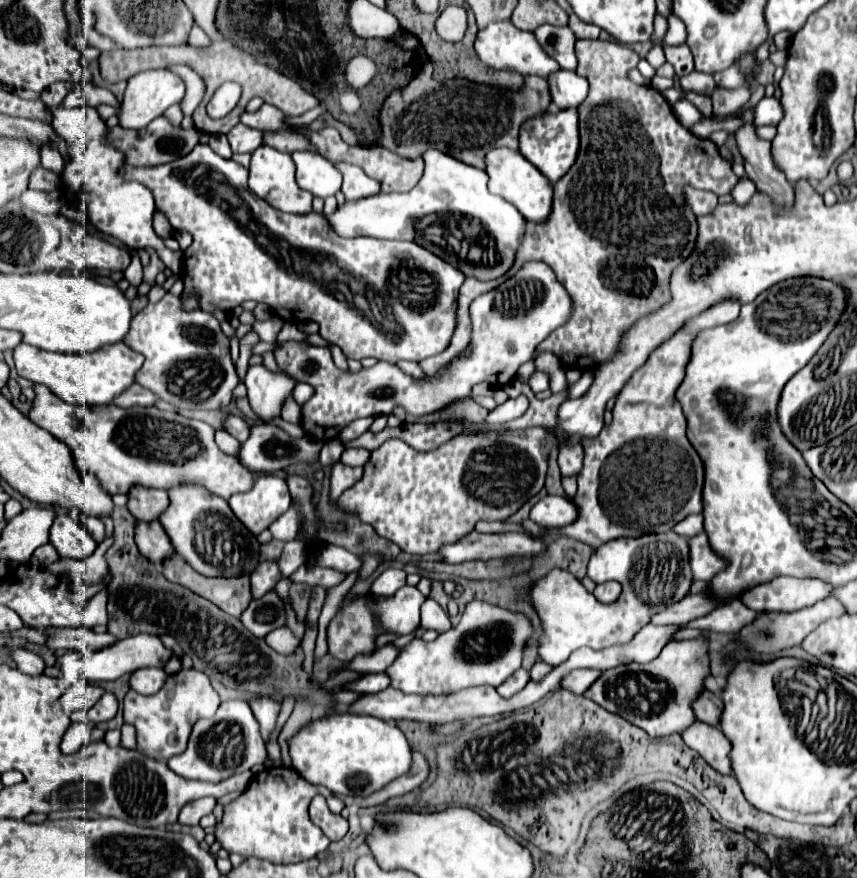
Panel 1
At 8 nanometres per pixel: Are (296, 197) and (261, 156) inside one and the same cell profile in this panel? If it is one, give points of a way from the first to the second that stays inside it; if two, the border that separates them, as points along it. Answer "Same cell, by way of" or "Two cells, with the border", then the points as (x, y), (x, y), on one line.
Same cell, by way of (277, 173)

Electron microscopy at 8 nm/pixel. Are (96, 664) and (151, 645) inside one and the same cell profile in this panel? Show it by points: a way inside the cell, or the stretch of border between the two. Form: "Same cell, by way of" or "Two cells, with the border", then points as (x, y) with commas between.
Same cell, by way of (123, 653)

